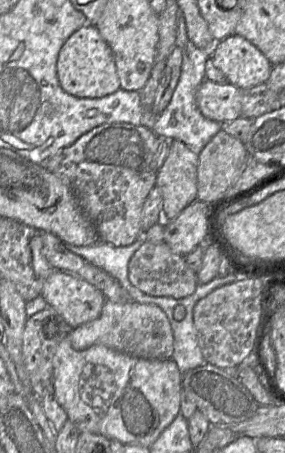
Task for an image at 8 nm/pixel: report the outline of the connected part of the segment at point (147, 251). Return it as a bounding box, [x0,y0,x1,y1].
[128,240,198,299]

